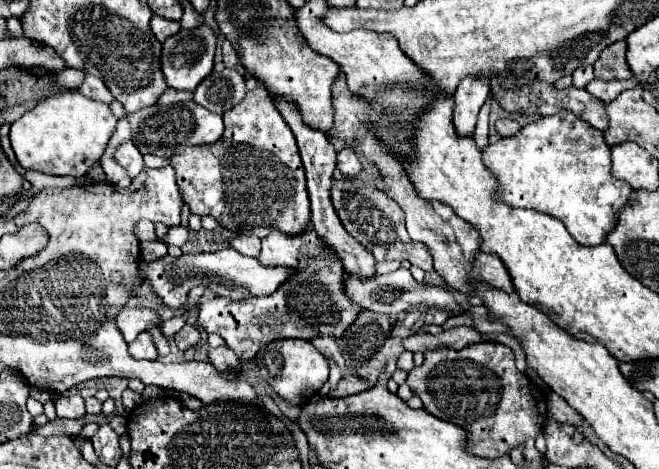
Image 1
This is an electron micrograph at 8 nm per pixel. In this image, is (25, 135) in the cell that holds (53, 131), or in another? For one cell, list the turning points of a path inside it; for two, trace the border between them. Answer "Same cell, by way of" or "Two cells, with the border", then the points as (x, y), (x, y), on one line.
Same cell, by way of (39, 132)

